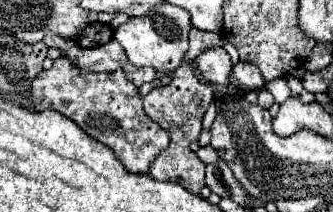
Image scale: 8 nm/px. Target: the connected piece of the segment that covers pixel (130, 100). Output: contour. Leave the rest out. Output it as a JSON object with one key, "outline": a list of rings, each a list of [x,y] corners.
{"outline":[[[66,58],[54,60],[50,70],[42,70],[32,82],[32,102],[38,112],[58,110],[72,122],[80,124],[92,138],[114,148],[116,158],[134,174],[148,174],[154,158],[170,144],[170,136],[152,122],[142,108],[138,88],[130,84],[122,70],[112,74],[78,72]]]}

